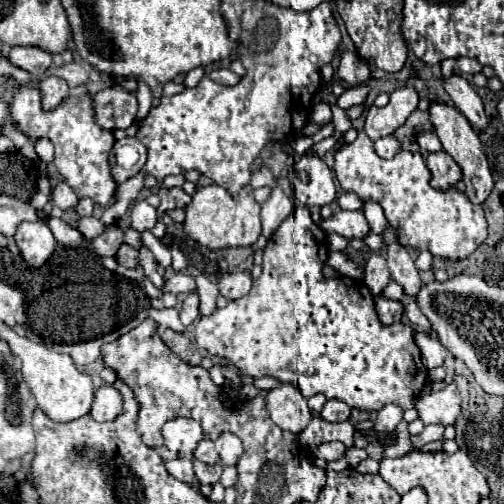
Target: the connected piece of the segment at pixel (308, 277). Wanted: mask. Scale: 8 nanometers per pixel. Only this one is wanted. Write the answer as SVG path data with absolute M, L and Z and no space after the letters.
M296 206L294 212L278 226L278 230L272 234L272 238L268 240L266 248L264 248L264 262L262 262L262 274L260 278L252 284L252 290L250 294L230 302L226 308L218 308L214 314L210 316L202 316L200 322L196 324L196 344L204 350L208 350L208 354L214 354L214 356L222 356L226 358L228 362L232 362L242 374L248 374L252 378L260 378L260 376L272 376L280 382L290 382L294 386L300 388L302 396L304 398L310 398L314 394L324 394L326 398L338 398L342 402L346 402L350 408L358 408L358 410L366 410L366 412L378 412L380 408L384 408L386 404L398 404L402 410L408 410L414 406L416 398L420 396L420 392L424 390L426 386L426 366L422 362L422 356L420 356L420 348L416 346L414 342L414 330L410 324L402 324L402 322L396 322L392 326L384 326L380 320L378 320L378 314L376 314L376 308L374 308L374 296L372 292L368 290L368 286L364 286L362 280L352 280L352 278L324 278L322 274L322 268L326 264L326 258L328 258L328 236L324 234L324 230L312 222L310 218L310 210L304 208L304 206Z

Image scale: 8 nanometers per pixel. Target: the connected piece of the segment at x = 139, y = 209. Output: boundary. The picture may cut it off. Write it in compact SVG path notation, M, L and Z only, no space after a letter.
M146 200L134 202L130 216L132 216L132 228L138 230L138 232L152 230L154 224L156 224L156 210Z

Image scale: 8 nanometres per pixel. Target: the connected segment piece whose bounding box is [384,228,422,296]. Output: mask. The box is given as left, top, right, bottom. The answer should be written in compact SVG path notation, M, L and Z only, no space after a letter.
M392 228L384 230L384 240L386 240L386 248L388 248L386 258L388 258L388 268L390 268L392 280L402 286L404 294L416 296L420 286L422 286L422 282L420 282L420 276L416 272L414 260L410 258L406 248L398 244L396 232Z

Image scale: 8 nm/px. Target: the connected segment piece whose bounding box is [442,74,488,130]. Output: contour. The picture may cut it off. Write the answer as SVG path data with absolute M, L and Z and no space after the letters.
M452 74L448 78L442 80L444 90L450 94L454 106L468 118L468 122L476 128L476 130L484 130L486 128L486 114L484 114L484 106L480 96L476 94L476 90L468 84L466 78Z

